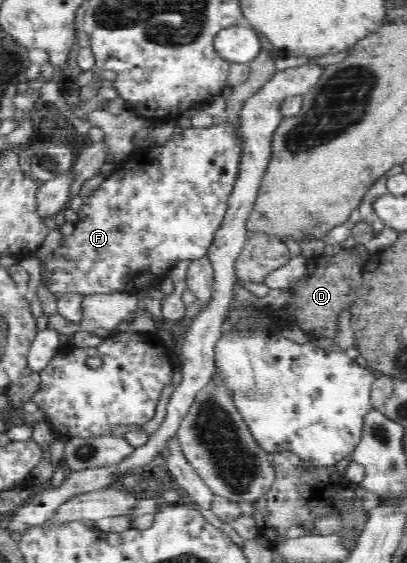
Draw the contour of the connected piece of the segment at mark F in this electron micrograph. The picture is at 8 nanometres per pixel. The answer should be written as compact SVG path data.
M228 122L216 123L214 126L202 128L183 129L181 134L173 133L169 140L160 146L154 147L137 147L121 164L124 176L116 182L112 182L112 176L106 178L101 185L92 192L92 194L83 199L83 204L76 212L79 219L74 223L74 231L70 235L64 235L62 246L54 252L52 258L48 258L43 264L44 269L41 270L42 286L46 286L47 295L51 295L51 300L62 298L64 294L72 294L79 292L82 296L90 296L90 294L112 294L112 292L126 292L130 294L138 294L143 289L157 286L159 280L164 278L168 272L172 271L179 262L194 261L205 258L208 255L209 247L214 241L216 230L222 226L224 214L228 210L228 198L236 184L238 178L238 168L240 168L240 156L242 156L242 138L238 135L232 124Z

